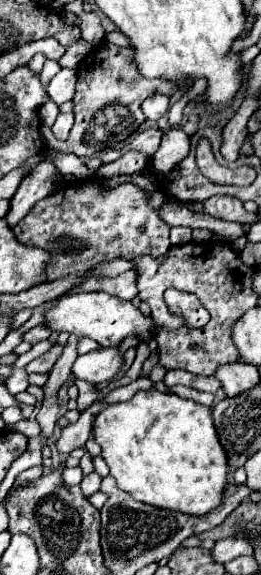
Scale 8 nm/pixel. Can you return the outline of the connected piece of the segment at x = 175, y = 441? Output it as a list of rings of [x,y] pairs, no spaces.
[[[156,389],[138,391],[130,401],[114,403],[104,409],[94,421],[94,439],[102,447],[102,457],[110,467],[110,475],[118,487],[130,493],[136,501],[200,517],[220,505],[224,489],[228,485],[228,457],[218,439],[208,407],[198,405],[192,399],[182,399],[174,393],[160,393]]]

